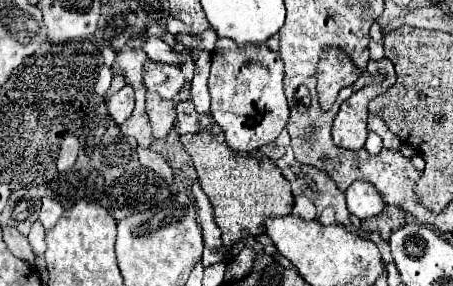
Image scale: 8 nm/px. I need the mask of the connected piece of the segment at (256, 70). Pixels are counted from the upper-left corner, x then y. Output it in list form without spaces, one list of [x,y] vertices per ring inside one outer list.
[[[217,38],[211,52],[211,74],[209,74],[209,92],[211,92],[211,116],[221,126],[227,144],[233,150],[249,152],[273,142],[289,120],[289,106],[283,94],[283,64],[277,52],[271,52],[267,44],[251,46],[237,44],[229,38]]]

